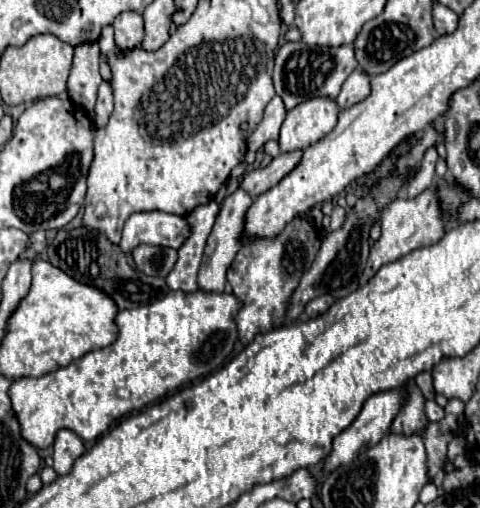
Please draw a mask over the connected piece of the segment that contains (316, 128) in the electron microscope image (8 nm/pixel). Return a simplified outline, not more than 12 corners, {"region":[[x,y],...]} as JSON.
{"region":[[333,98],[289,110],[281,152],[307,148],[337,124]]}

